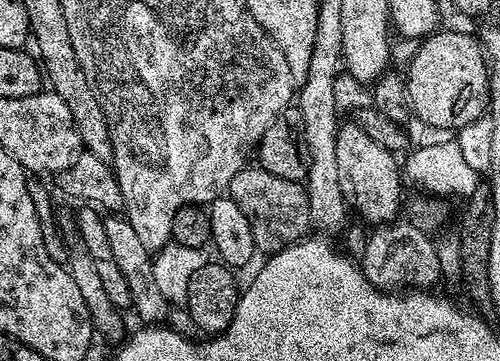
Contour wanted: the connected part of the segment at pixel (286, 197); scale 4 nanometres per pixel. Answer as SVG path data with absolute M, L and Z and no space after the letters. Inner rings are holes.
M245 165L230 181L227 194L236 202L238 209L246 213L246 221L250 221L250 229L254 233L257 252L281 251L309 234L312 218L308 192L303 182L278 177L259 165Z

